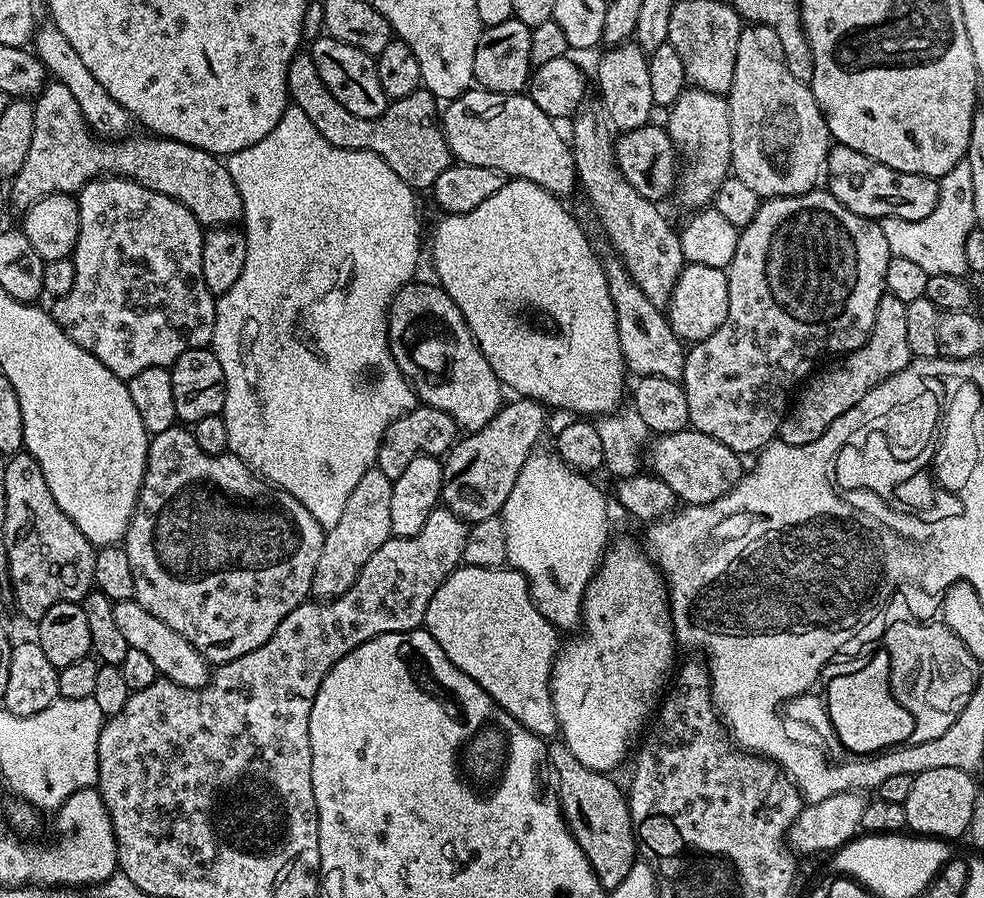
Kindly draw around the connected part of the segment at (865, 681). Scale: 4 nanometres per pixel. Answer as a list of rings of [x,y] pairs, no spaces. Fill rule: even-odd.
[[[869,664],[863,671],[844,670],[840,672],[841,676],[834,677],[828,684],[826,705],[835,739],[840,739],[852,754],[875,754],[893,747],[893,737],[888,735],[892,725],[888,708],[894,700],[890,700],[890,684],[886,684],[886,691],[882,691],[882,668],[887,668],[887,664]],[[871,688],[878,691],[871,692]]]

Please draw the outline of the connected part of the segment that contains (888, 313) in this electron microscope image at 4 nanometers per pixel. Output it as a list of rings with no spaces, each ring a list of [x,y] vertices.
[[[886,294],[882,302],[878,302],[878,314],[874,318],[874,330],[870,330],[870,338],[866,338],[858,350],[833,359],[829,368],[821,372],[819,369],[808,377],[799,389],[800,401],[797,404],[795,401],[784,417],[778,439],[790,446],[806,446],[814,442],[834,421],[842,418],[850,406],[858,406],[858,402],[862,402],[862,398],[866,398],[874,386],[898,374],[913,359],[910,341],[906,339],[906,304]]]

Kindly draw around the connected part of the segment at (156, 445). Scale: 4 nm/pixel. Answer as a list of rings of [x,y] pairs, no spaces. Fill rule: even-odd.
[[[174,426],[170,430],[155,433],[148,441],[148,457],[146,458],[146,474],[140,487],[136,509],[128,522],[128,529],[122,541],[126,550],[126,558],[130,558],[130,566],[134,570],[134,598],[154,618],[162,618],[170,630],[176,630],[202,654],[209,665],[219,666],[234,658],[242,658],[242,654],[250,654],[250,650],[258,650],[274,630],[278,630],[278,622],[290,614],[297,606],[309,599],[314,570],[318,567],[318,557],[322,554],[325,529],[314,516],[298,502],[289,492],[284,492],[274,484],[268,483],[262,476],[257,476],[247,464],[231,454],[215,456],[206,454],[194,442],[191,431],[184,426]]]

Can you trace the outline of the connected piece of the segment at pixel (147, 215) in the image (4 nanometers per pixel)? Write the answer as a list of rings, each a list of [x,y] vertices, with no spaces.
[[[106,175],[92,180],[85,188],[80,189],[78,199],[80,229],[76,250],[70,257],[74,262],[74,287],[70,290],[70,294],[55,300],[50,308],[53,318],[62,326],[62,330],[66,330],[68,337],[78,342],[82,350],[90,350],[90,354],[94,354],[94,358],[98,358],[98,362],[102,362],[106,370],[110,370],[110,374],[122,378],[125,382],[134,378],[134,374],[139,374],[141,370],[147,368],[168,368],[179,356],[186,354],[186,350],[209,347],[214,334],[217,297],[213,296],[212,291],[206,286],[206,278],[202,278],[202,242],[205,229],[196,221],[194,214],[190,214],[190,210],[174,198],[166,194],[158,194],[122,176]]]

